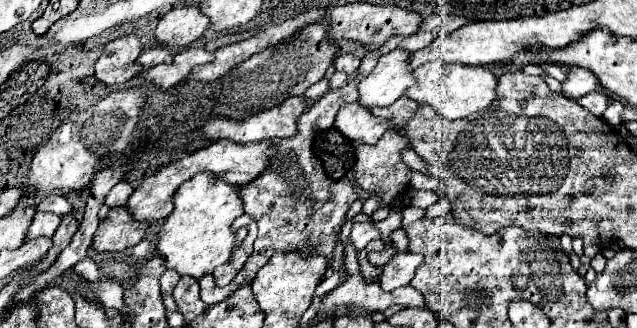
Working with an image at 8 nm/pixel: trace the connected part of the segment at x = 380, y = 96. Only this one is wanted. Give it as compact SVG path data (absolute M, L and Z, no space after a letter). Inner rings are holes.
M392 50L390 54L380 56L374 72L358 82L358 104L364 108L390 106L404 96L406 88L412 84L414 76L408 70L408 52Z

